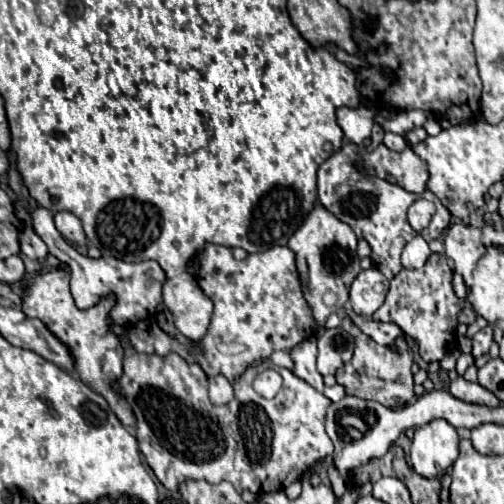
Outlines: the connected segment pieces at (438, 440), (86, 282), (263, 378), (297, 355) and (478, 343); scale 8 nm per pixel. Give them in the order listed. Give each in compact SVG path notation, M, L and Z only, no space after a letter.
M433 420L415 428L409 456L419 476L441 478L459 456L459 436L445 420Z
M37 208L33 212L33 230L41 236L41 240L47 244L49 252L55 258L69 264L69 268L71 268L71 294L75 296L75 304L79 308L89 308L89 306L97 304L99 298L103 298L107 294L115 294L117 304L111 310L111 318L115 324L127 326L129 322L133 324L137 320L145 320L145 318L153 316L157 307L162 303L162 285L163 280L165 280L165 272L161 270L161 266L157 262L147 260L147 262L131 264L131 262L123 262L123 260L117 260L111 256L101 256L101 258L83 256L73 246L69 246L65 242L65 238L59 234L59 230L53 224L51 212L47 212L45 208Z
M266 369L256 376L253 382L253 388L263 398L273 398L281 389L282 383L282 377L277 371Z
M315 338L303 340L299 346L295 346L291 352L291 360L293 360L293 374L303 378L307 384L311 384L317 390L323 390L323 376L317 372L315 368L315 356L317 356L317 346L315 346Z
M488 324L483 330L479 330L475 336L473 336L473 356L483 356L489 352L489 346L493 343L493 326Z

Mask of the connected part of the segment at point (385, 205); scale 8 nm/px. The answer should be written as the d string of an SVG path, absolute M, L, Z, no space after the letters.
M345 142L339 152L335 152L327 162L323 162L317 170L317 188L319 188L319 202L341 222L349 224L351 230L357 234L357 238L363 238L371 246L371 262L377 270L381 270L389 280L399 274L401 266L401 252L411 238L417 236L417 232L407 222L407 208L419 200L431 200L437 206L437 212L429 226L421 230L421 236L431 242L433 238L441 238L445 230L451 224L451 212L431 194L429 190L419 194L411 194L403 190L401 186L395 186L387 180L381 180L373 174L369 174L361 162L361 148L353 142Z

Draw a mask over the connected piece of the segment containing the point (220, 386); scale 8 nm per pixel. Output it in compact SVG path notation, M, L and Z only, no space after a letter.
M223 374L209 378L209 398L213 404L227 404L233 398L231 382Z

